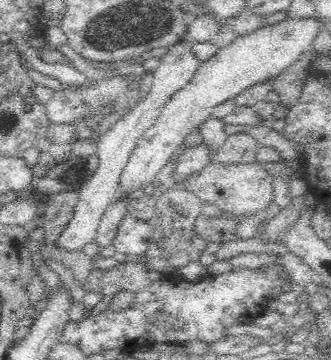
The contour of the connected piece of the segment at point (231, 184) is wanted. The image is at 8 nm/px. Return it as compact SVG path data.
M257 160L244 164L220 164L218 162L206 163L198 174L186 178L180 186L196 193L206 210L219 209L226 214L234 214L241 219L250 215L256 215L262 210L268 210L273 201L272 178L268 170Z

